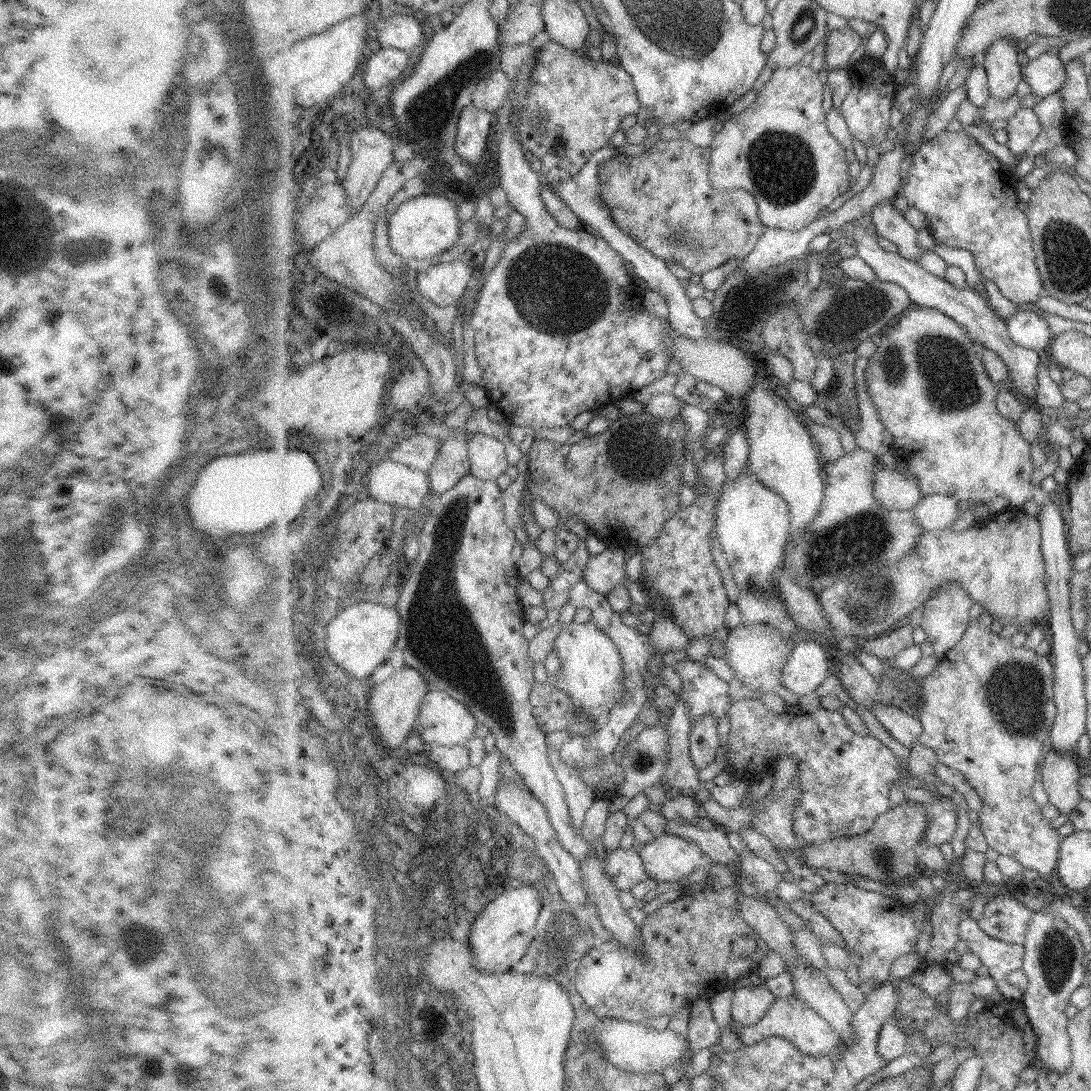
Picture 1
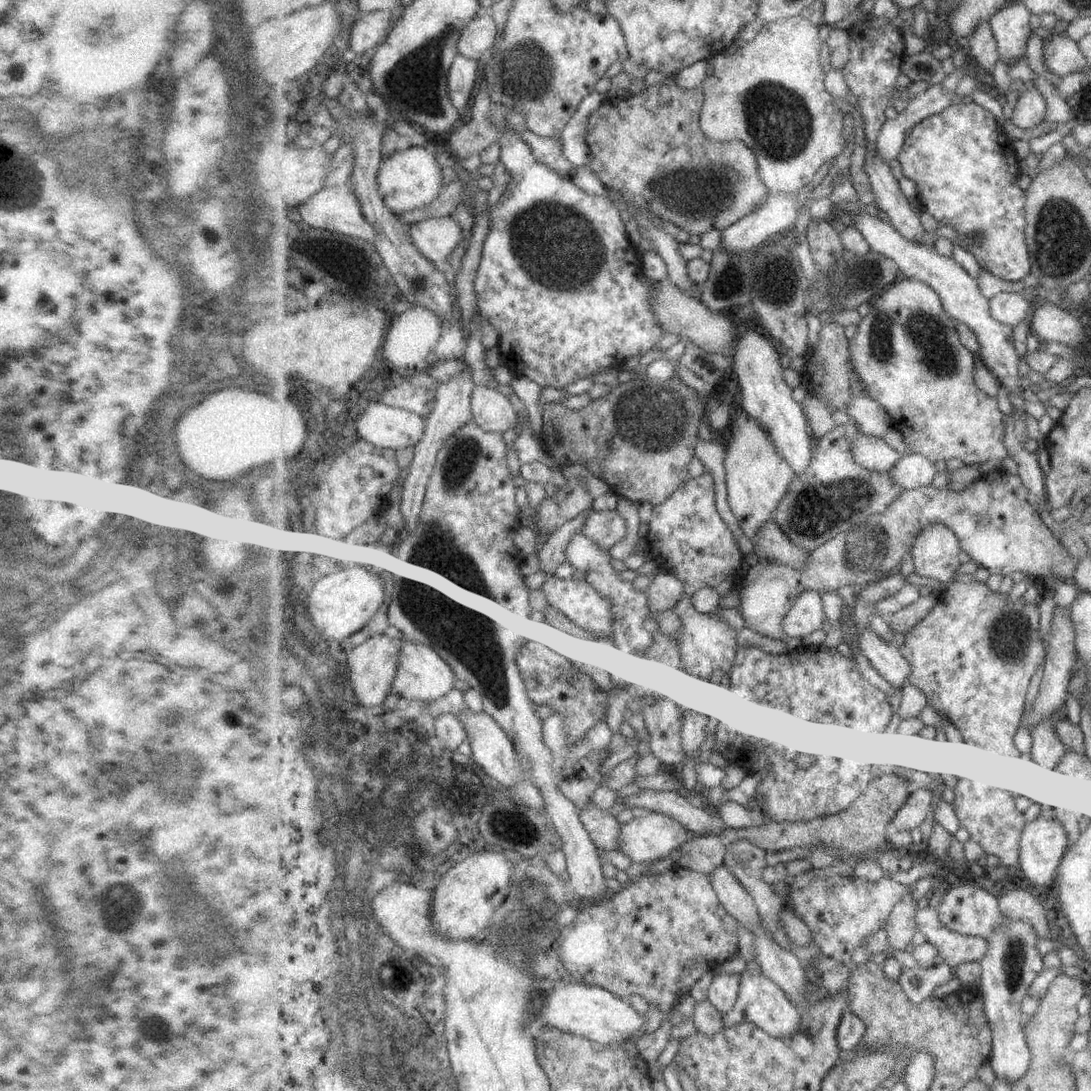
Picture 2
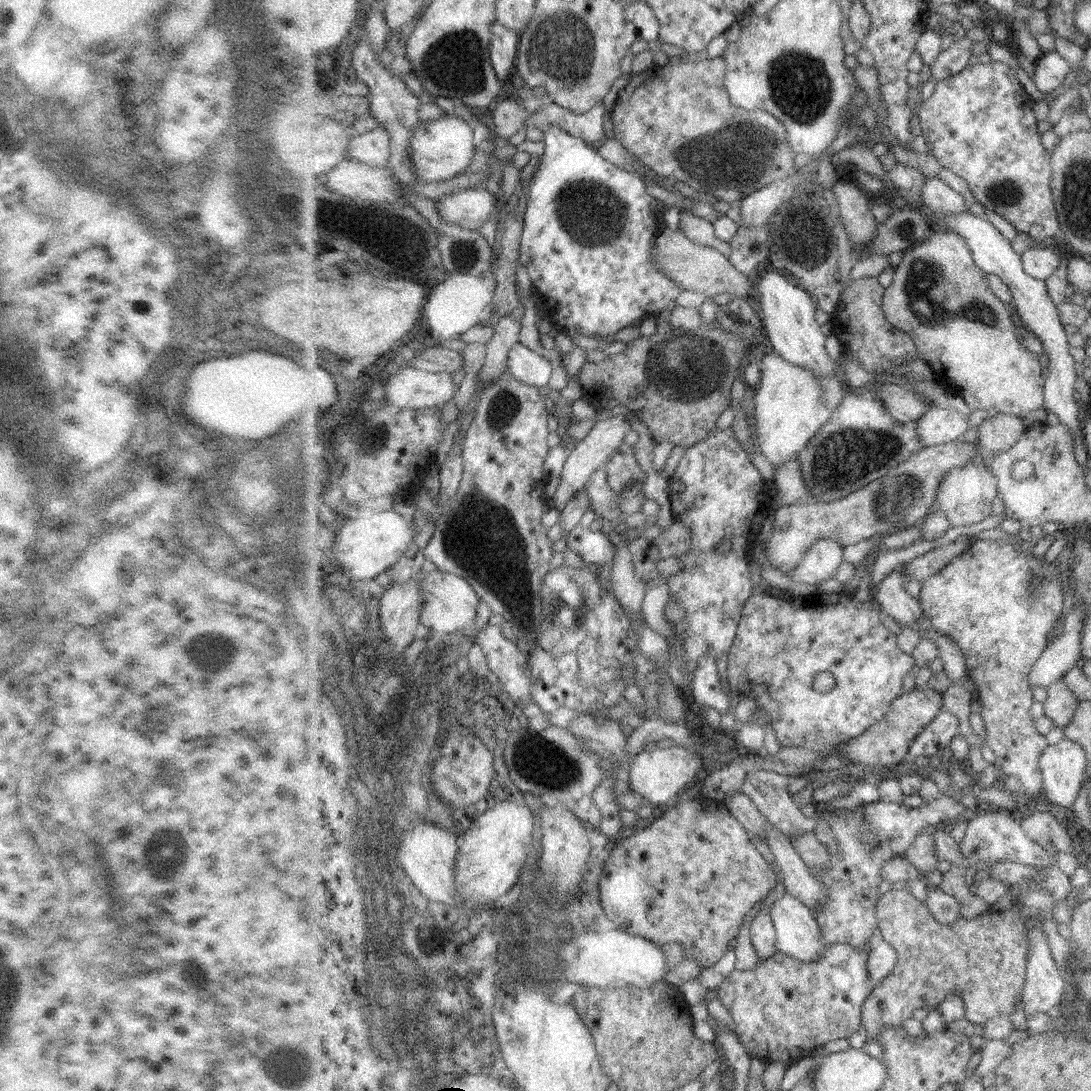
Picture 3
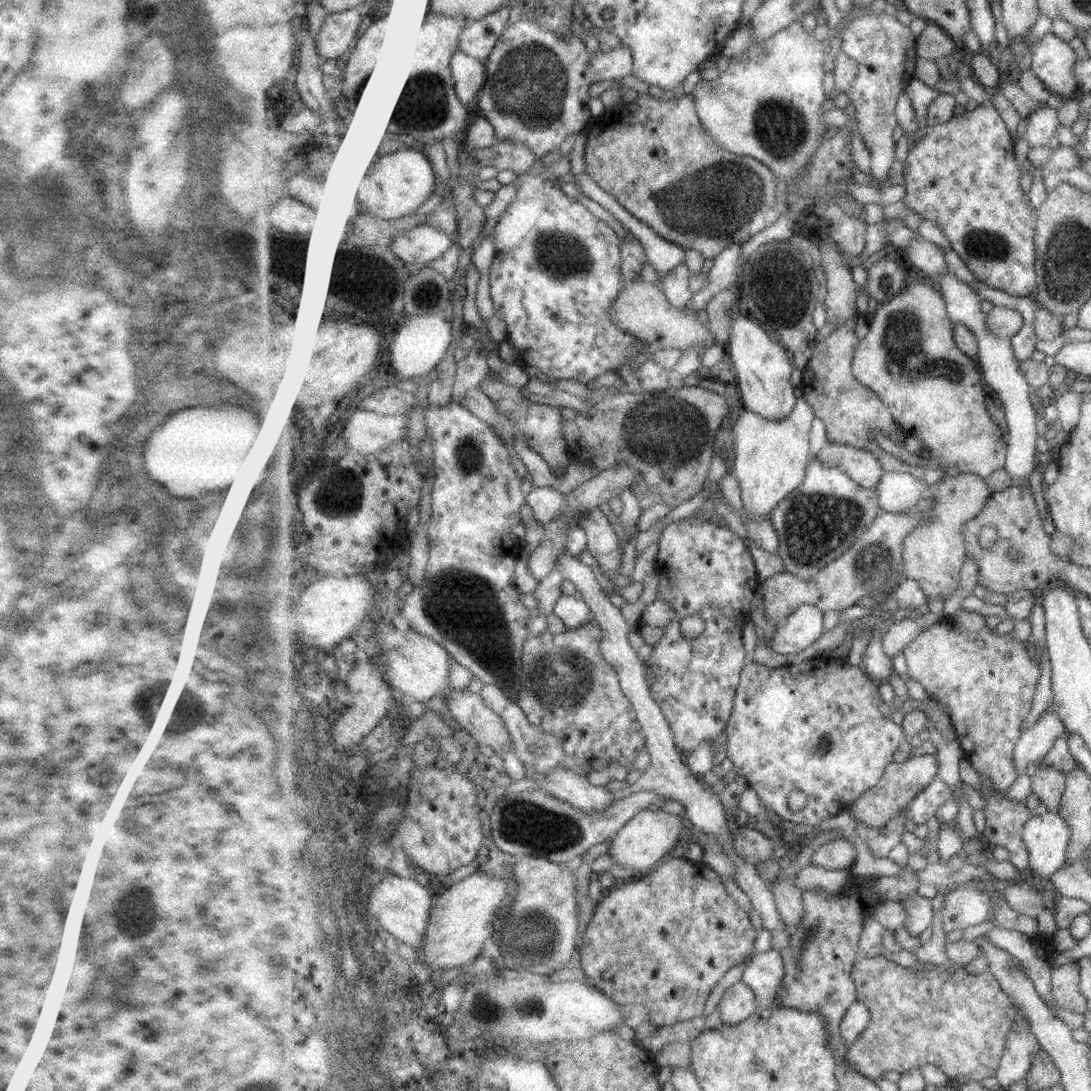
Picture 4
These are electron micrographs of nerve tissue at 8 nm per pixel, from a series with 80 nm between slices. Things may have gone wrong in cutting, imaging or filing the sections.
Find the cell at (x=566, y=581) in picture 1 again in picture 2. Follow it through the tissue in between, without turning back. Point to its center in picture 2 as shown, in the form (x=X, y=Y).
(x=554, y=554)

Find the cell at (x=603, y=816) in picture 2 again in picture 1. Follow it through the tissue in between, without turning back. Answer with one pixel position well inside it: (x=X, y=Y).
(x=626, y=867)

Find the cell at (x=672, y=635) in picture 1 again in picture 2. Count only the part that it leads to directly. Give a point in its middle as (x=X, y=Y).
(x=666, y=590)

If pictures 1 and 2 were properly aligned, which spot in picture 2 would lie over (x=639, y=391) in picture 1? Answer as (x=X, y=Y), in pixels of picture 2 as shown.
(x=647, y=358)

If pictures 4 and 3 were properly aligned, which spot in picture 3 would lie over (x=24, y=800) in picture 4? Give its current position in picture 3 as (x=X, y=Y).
(x=69, y=753)

